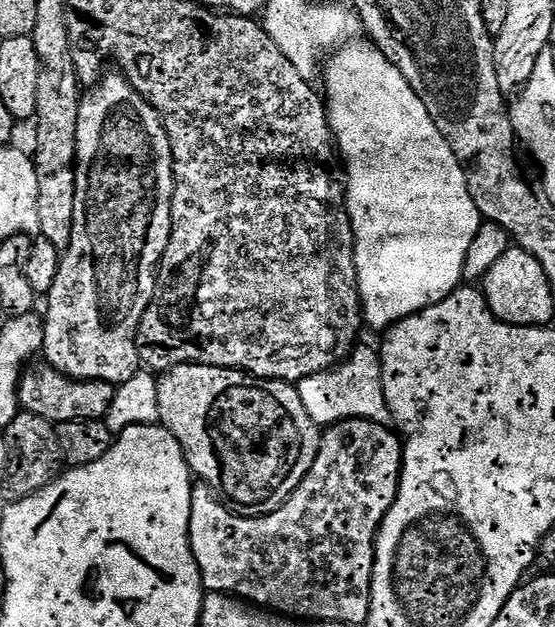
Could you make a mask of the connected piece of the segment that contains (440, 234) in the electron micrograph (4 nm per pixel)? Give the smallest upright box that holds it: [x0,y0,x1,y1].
[322,43,482,331]

